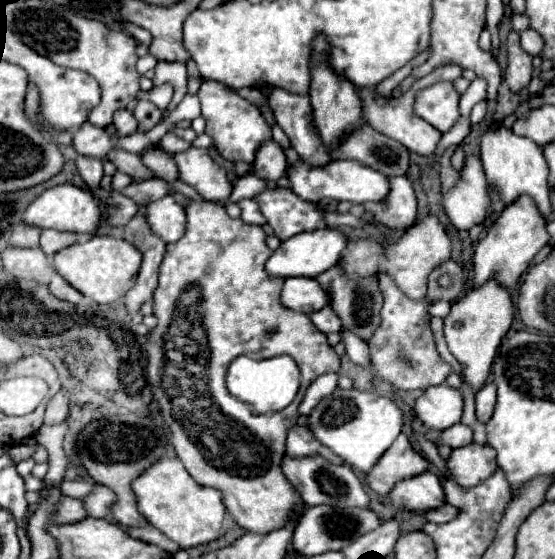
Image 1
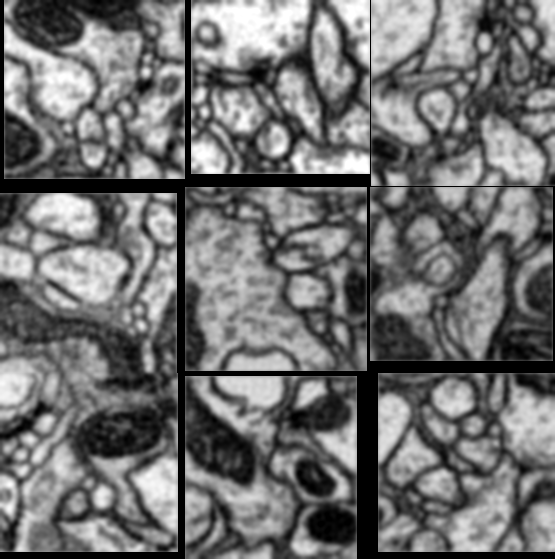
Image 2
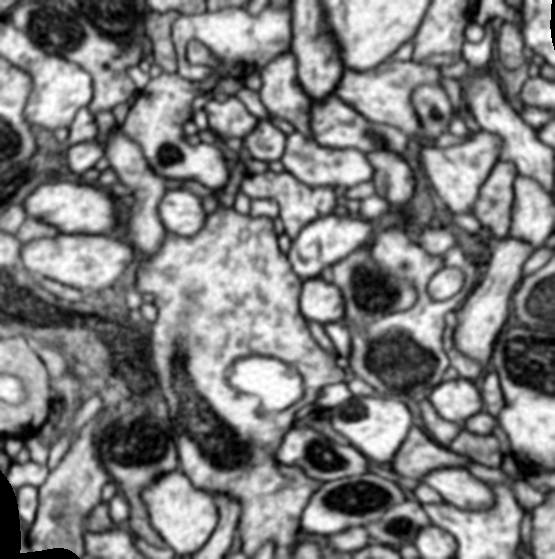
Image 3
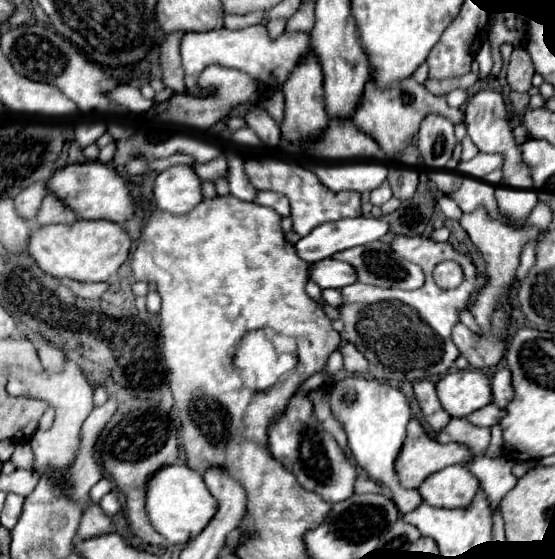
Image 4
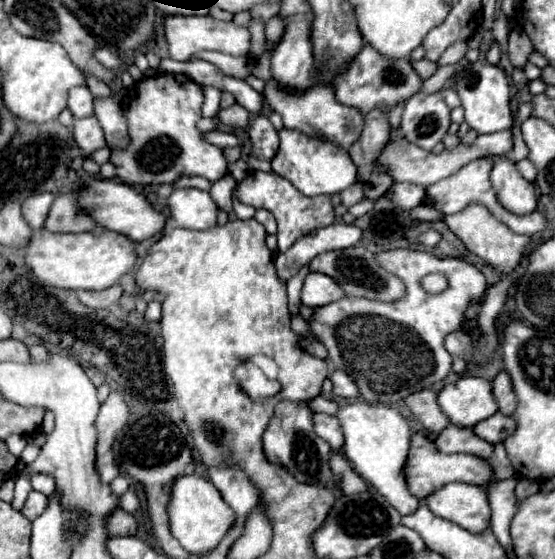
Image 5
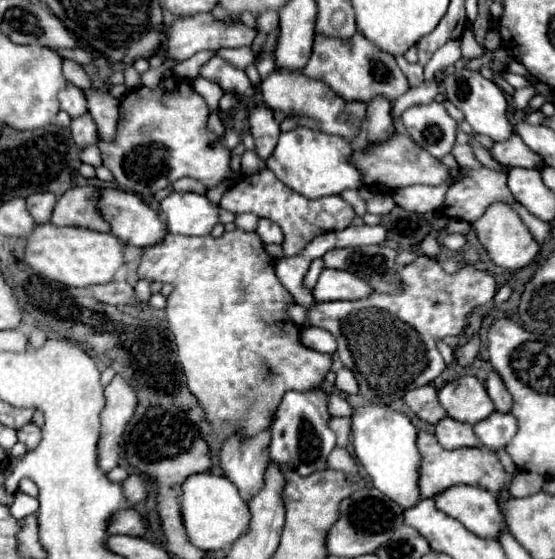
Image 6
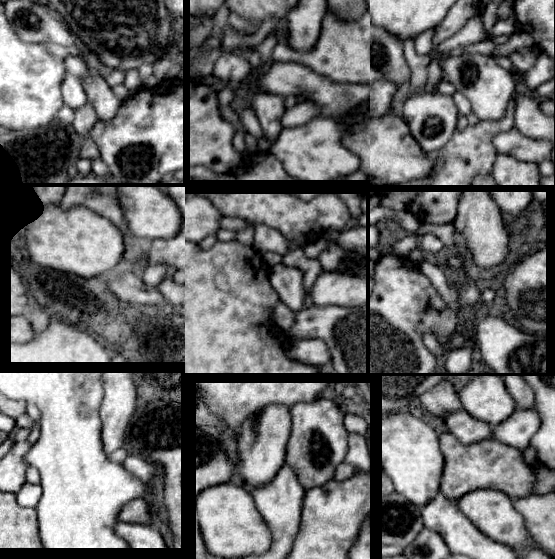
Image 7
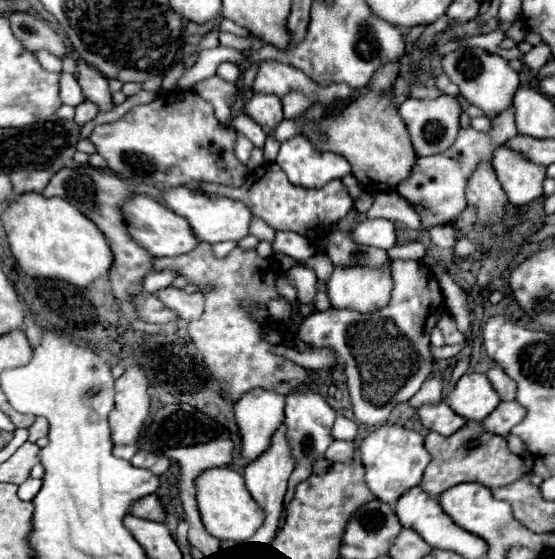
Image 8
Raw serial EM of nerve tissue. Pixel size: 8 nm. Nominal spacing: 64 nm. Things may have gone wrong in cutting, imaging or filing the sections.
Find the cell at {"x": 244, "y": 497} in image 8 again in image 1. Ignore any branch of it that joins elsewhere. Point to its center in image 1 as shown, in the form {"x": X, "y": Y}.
{"x": 192, "y": 515}

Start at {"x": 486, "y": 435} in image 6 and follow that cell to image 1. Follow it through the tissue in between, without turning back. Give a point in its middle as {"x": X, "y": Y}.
{"x": 458, "y": 436}

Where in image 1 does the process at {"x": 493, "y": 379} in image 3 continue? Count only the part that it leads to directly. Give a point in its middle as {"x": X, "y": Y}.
{"x": 486, "y": 400}

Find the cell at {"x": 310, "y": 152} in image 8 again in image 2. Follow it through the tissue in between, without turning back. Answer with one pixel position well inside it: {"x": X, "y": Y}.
{"x": 320, "y": 165}

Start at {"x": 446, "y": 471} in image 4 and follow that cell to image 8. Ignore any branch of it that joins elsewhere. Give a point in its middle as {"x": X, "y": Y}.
{"x": 469, "y": 503}

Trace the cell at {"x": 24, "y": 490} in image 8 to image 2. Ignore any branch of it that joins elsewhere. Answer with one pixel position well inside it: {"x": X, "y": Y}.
{"x": 5, "y": 487}

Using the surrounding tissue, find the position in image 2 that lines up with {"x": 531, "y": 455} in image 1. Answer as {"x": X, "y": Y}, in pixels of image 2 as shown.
{"x": 539, "y": 448}

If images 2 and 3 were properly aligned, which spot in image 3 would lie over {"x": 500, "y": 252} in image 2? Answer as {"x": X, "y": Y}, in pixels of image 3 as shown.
{"x": 512, "y": 262}

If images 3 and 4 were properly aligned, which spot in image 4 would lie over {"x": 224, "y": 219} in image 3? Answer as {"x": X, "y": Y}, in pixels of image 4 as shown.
{"x": 216, "y": 200}

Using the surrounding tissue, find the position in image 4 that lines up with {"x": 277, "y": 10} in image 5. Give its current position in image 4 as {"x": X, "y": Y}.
{"x": 293, "y": 18}

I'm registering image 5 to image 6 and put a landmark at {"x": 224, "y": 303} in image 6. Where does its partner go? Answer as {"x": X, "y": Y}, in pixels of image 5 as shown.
{"x": 224, "y": 307}

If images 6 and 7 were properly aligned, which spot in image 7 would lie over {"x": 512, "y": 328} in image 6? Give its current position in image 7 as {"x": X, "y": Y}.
{"x": 503, "y": 331}

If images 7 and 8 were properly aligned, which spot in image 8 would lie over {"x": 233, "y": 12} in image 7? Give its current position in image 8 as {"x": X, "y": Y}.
{"x": 229, "y": 15}

